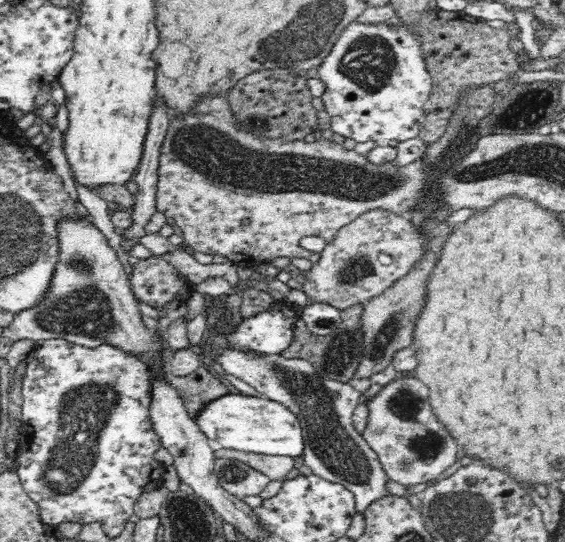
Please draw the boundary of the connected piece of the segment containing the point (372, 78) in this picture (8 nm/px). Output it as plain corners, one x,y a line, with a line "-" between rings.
354,21
349,23
318,68
317,78
326,85
322,99
326,112
331,115
331,131
357,144
376,142
381,147
419,138
426,119
423,109
427,106
432,90
432,79
421,52
419,41
405,26
387,27
383,22
369,26

